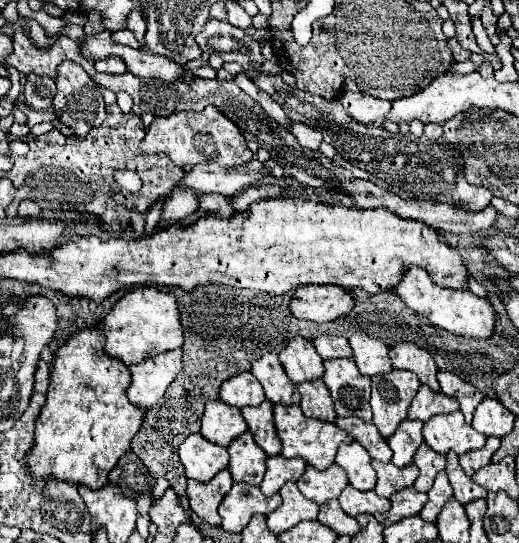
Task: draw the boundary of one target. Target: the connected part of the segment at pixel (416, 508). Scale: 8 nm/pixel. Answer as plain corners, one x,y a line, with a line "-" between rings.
414,486
410,488
404,488
400,492
396,492
392,498
392,508
388,510
388,514
376,514
378,522
388,526
388,524
394,524
406,516
416,516
420,514
420,510
424,508
426,504
426,494
424,492
416,492

